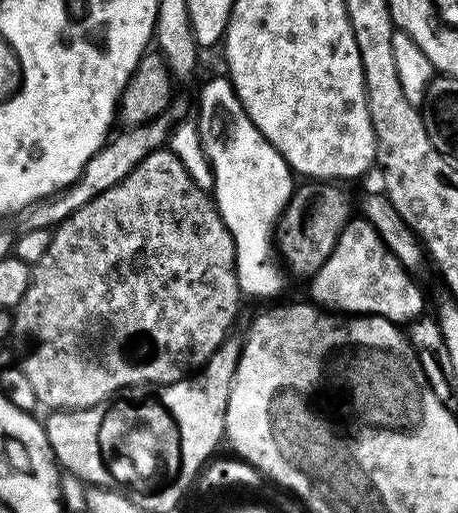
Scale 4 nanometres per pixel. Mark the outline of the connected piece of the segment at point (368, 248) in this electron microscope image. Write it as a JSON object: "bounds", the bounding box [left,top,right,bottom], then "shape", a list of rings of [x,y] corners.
{"bounds":[313,217,425,325],"shape":[[[363,217],[347,223],[333,253],[313,277],[316,289],[323,294],[317,299],[320,306],[343,315],[380,315],[400,325],[424,314],[425,299],[414,281]]]}

